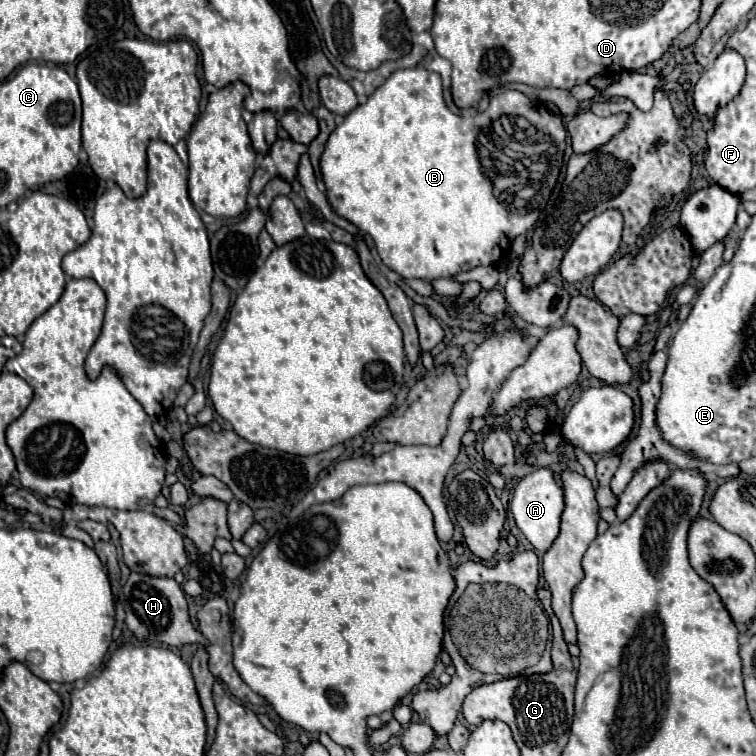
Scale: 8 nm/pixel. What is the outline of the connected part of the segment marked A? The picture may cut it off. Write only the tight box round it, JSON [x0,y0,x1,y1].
[510,467,564,553]

